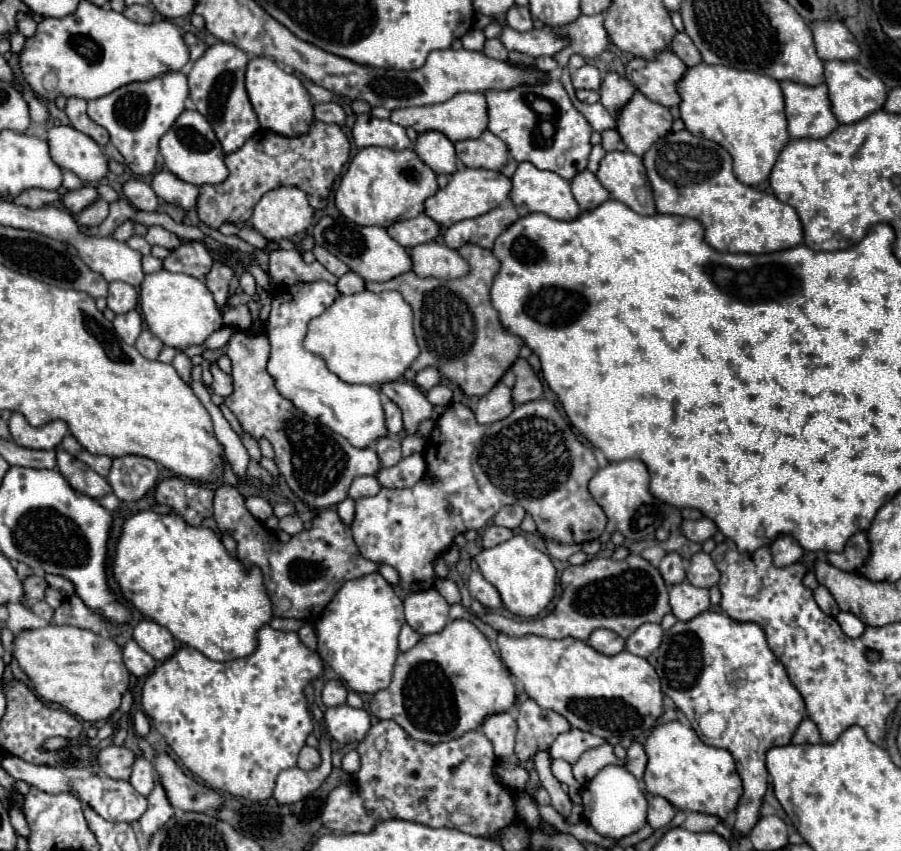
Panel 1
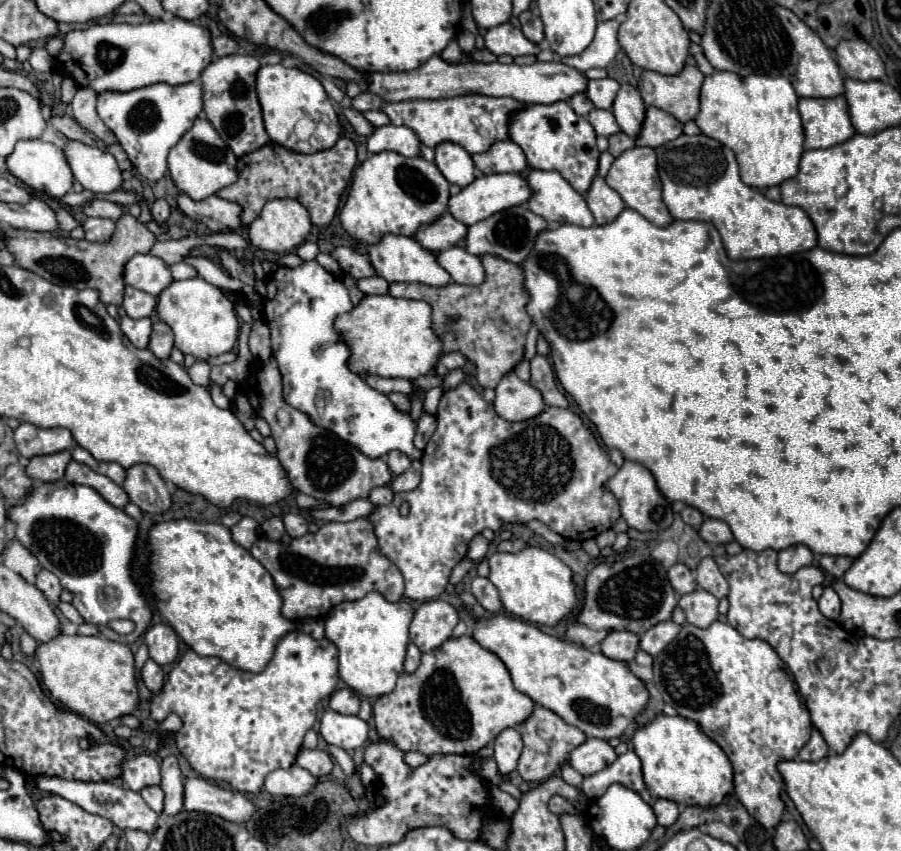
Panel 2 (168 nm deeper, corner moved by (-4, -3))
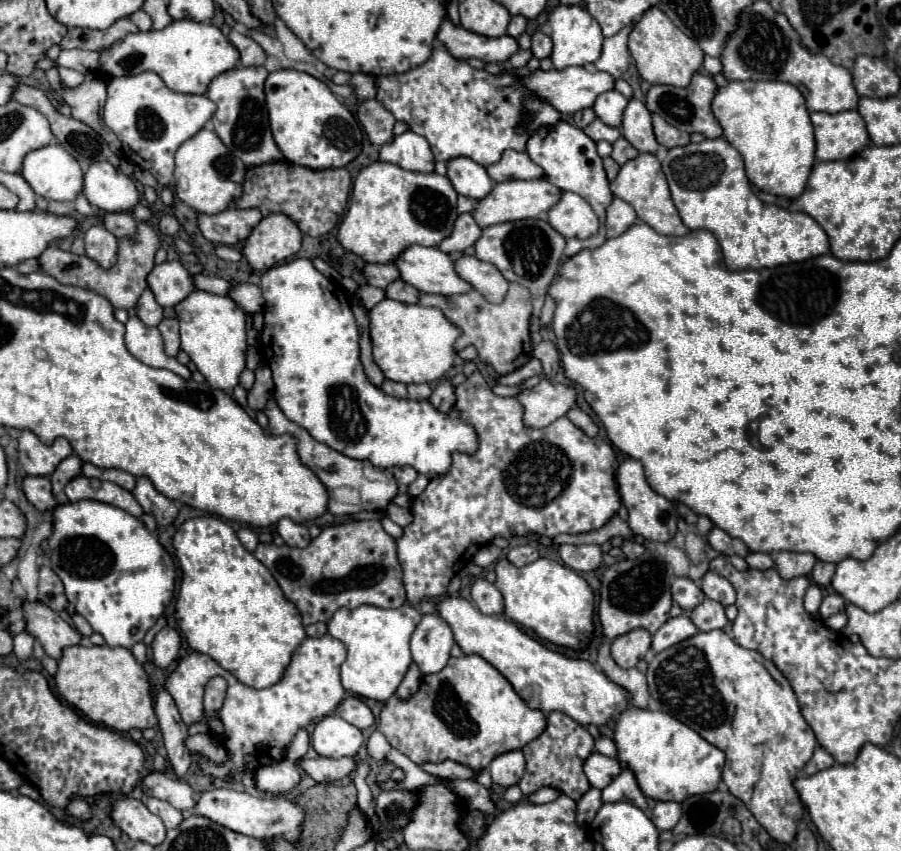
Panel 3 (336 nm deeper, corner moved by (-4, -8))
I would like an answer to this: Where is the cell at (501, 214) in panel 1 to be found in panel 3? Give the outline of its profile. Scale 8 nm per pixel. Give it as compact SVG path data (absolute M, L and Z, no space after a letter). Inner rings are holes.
M547 217L537 219L537 221L525 219L525 221L491 225L483 231L481 239L475 243L475 255L481 261L497 265L497 269L503 273L507 281L519 283L531 291L531 303L533 303L535 317L539 317L547 289L559 271L563 249L565 249L565 237L549 225Z

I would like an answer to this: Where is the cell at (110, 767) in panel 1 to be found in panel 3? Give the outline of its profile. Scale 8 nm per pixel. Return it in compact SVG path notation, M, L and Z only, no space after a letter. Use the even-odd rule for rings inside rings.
M145 773L141 777L141 787L147 795L171 803L179 811L193 811L197 797L193 787L183 779L167 777L165 773Z

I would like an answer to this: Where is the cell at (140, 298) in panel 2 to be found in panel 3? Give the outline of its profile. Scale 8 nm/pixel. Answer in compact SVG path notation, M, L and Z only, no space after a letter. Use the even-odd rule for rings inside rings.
M145 289L145 293L137 301L137 315L145 325L159 325L163 319L163 307L157 305L153 291Z

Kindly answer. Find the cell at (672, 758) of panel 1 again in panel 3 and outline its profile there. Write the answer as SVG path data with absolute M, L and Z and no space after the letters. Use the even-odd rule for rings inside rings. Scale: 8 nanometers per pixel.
M629 705L615 721L613 741L617 745L617 761L623 761L627 769L633 769L639 789L655 801L681 803L689 795L715 791L721 781L725 753L663 711Z

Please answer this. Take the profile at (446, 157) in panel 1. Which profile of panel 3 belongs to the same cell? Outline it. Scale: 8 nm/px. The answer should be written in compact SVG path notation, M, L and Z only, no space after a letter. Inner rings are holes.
M469 157L451 159L447 163L447 177L459 195L471 199L487 197L493 189L493 181L489 179L487 169Z

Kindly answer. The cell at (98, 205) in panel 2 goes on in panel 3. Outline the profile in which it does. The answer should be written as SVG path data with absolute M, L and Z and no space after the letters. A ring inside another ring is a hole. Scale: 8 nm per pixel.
M105 213L105 229L109 229L117 239L133 237L137 231L137 221L131 213Z

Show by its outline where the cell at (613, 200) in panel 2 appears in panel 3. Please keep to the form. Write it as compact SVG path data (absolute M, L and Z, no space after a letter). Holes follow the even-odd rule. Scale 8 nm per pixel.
M615 197L607 209L607 237L619 237L621 233L625 233L625 229L629 229L635 223L637 223L635 209L623 199Z

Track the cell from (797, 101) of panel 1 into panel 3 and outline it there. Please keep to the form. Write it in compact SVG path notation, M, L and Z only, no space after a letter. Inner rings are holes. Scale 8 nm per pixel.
M857 111L841 113L811 113L817 139L817 161L849 159L869 145L869 133L865 133L865 121Z

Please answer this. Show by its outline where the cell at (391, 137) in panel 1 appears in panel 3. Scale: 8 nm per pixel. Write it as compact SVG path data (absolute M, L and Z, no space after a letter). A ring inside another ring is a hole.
M407 131L393 139L393 143L387 143L379 151L379 159L399 165L407 171L419 171L419 173L433 173L435 171L435 159L431 153L429 143L425 137Z

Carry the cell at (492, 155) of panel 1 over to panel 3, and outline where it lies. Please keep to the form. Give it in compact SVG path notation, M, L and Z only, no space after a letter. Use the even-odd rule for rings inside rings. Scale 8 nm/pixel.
M511 149L503 153L501 161L489 165L487 173L495 183L509 181L509 179L539 179L539 177L543 177L543 169L537 163L533 163L527 153L519 153L519 151L511 151Z

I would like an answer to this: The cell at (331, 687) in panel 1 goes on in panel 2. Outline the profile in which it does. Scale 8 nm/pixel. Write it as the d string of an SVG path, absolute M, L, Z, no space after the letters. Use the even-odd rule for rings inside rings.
M343 688L343 690L335 690L329 698L329 708L339 712L339 714L357 714L359 712L359 696L349 690L349 688Z

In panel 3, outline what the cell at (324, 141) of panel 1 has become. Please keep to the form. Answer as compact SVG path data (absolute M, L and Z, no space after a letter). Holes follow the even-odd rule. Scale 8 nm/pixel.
M275 161L261 167L251 167L245 175L243 195L235 201L237 209L257 207L267 217L271 213L283 213L297 223L301 233L319 237L329 233L343 215L351 191L351 177L347 169L315 171L289 161Z

